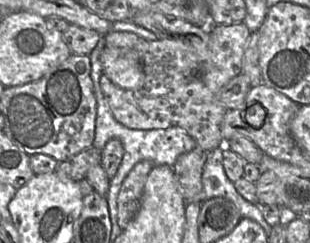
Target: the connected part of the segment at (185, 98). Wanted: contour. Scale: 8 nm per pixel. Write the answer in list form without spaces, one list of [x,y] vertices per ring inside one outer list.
[[[243,22],[231,25],[216,24],[210,28],[209,35],[210,40],[207,50],[195,50],[192,46],[186,45],[180,40],[146,40],[131,32],[110,31],[103,37],[105,47],[128,48],[137,51],[145,75],[144,84],[140,89],[124,90],[116,86],[104,72],[102,73],[100,86],[116,121],[130,129],[156,129],[179,126],[195,140],[194,149],[181,154],[173,166],[186,203],[204,201],[201,176],[206,156],[210,151],[218,147],[222,148],[225,143],[221,136],[220,125],[227,108],[219,101],[219,91],[230,79],[242,73],[242,60],[250,37],[250,31]]]

